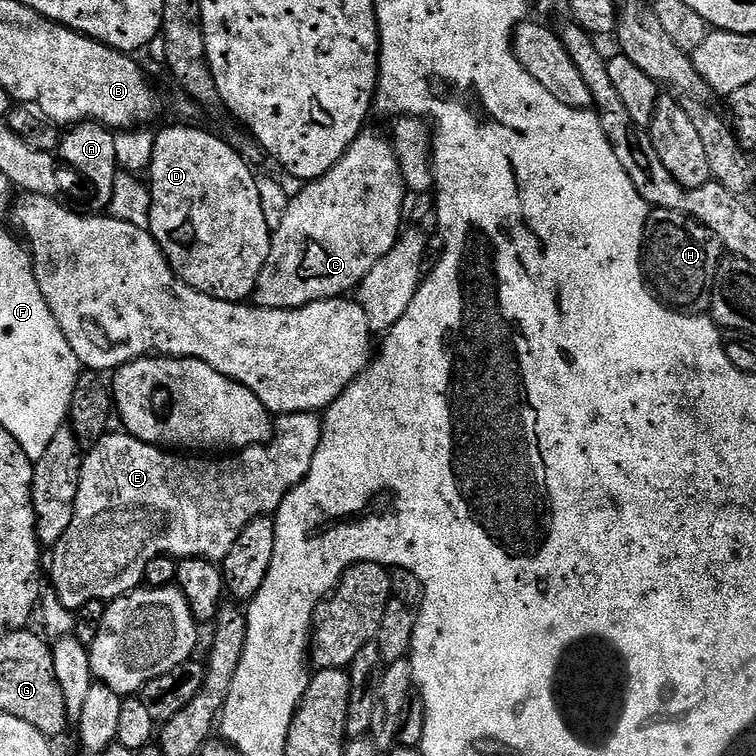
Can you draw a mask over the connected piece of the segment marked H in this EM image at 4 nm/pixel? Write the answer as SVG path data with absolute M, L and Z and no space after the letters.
M657 208L649 211L648 224L644 228L644 247L642 249L642 267L644 279L661 304L685 314L704 314L710 304L705 297L712 291L712 280L722 259L722 245L719 238L706 226L690 216L683 216L674 210Z

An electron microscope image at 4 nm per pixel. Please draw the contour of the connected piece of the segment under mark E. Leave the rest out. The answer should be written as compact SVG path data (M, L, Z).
M315 412L286 414L275 421L272 437L266 443L219 458L177 454L142 442L123 430L109 431L85 451L74 518L66 534L51 549L51 591L62 606L75 610L86 606L86 602L111 602L117 596L136 591L144 584L150 558L197 556L213 562L224 561L226 554L230 554L230 546L238 542L238 534L254 518L275 514L288 491L304 483L323 429L321 417Z

